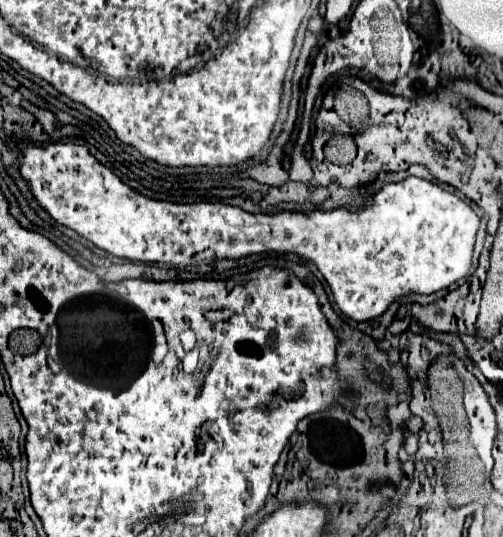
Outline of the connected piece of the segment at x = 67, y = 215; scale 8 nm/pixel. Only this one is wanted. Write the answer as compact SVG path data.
M19 140L17 148L23 154L23 160L19 162L21 178L27 182L37 204L47 210L55 222L75 230L97 248L132 262L192 267L197 266L193 257L207 248L215 254L210 264L222 259L237 260L267 250L295 252L317 264L331 286L339 310L357 322L379 318L393 302L407 294L435 294L471 274L475 236L479 230L477 212L453 192L447 192L439 184L417 176L407 176L399 182L385 182L379 190L373 190L361 206L337 206L333 210L313 210L309 214L293 210L281 210L277 214L251 214L237 206L219 202L177 204L147 198L121 182L119 176L105 168L81 144L53 142L35 146Z

